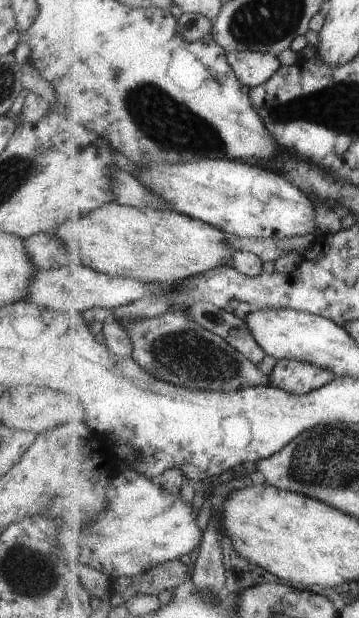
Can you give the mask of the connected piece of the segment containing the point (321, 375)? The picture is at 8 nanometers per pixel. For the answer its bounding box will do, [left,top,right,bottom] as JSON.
[269,359,337,395]

